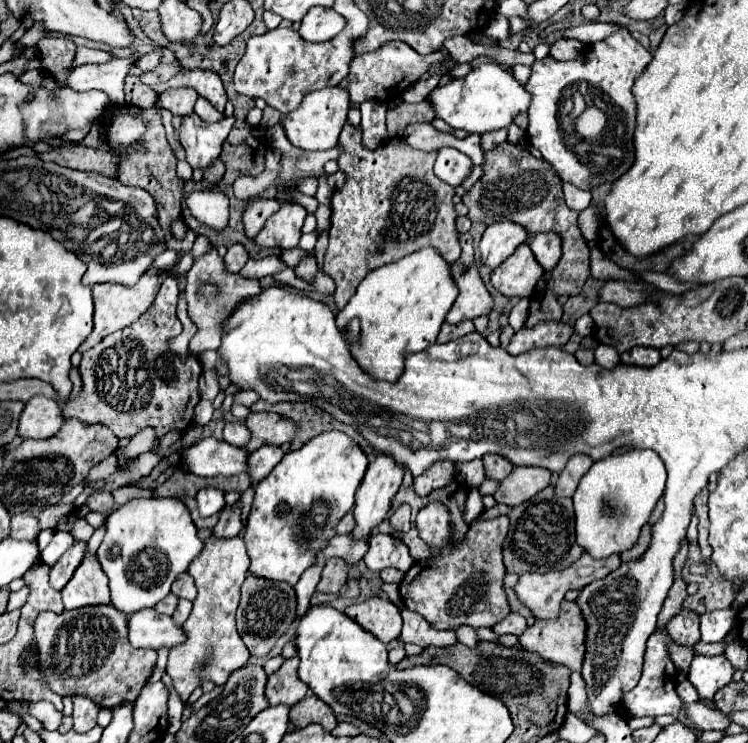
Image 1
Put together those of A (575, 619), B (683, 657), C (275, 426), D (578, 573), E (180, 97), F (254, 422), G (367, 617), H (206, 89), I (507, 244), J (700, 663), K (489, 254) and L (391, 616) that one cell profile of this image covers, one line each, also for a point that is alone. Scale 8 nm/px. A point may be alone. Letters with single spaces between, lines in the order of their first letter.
A
B
C F
D
E
G L
H
I K
J

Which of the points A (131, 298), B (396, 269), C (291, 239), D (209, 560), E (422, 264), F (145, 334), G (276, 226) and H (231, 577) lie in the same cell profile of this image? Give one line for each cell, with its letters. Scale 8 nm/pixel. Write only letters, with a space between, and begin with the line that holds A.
A
B E
C G
D H
F

